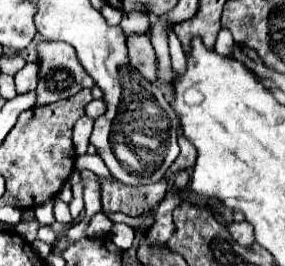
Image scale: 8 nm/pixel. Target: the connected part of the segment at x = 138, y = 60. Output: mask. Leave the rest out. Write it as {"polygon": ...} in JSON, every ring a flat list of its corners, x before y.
{"polygon":[[146,35,128,37,128,59,130,65,150,83,156,83,156,55]]}

